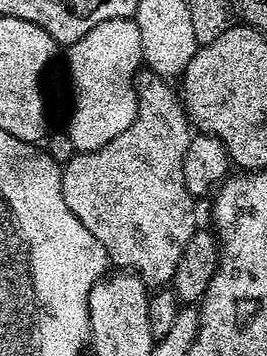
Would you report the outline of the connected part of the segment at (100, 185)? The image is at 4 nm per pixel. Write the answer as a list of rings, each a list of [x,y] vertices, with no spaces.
[[[149,69],[138,71],[134,80],[134,88],[136,90],[137,100],[137,116],[135,122],[123,130],[118,137],[113,138],[110,142],[97,151],[77,152],[69,157],[62,167],[61,189],[63,190],[63,200],[70,207],[71,212],[75,214],[75,218],[79,218],[79,222],[83,222],[83,226],[87,226],[87,230],[91,230],[91,234],[95,234],[95,238],[103,246],[103,250],[108,254],[110,261],[118,269],[131,272],[139,277],[149,290],[161,290],[172,281],[175,274],[175,266],[179,266],[179,258],[183,258],[183,250],[187,246],[187,242],[191,242],[191,234],[195,234],[199,230],[197,224],[197,204],[196,199],[187,190],[186,182],[183,179],[183,156],[187,154],[187,147],[193,137],[193,128],[189,122],[189,117],[185,113],[184,105],[180,101],[180,97],[176,89],[171,88],[172,84],[168,79],[155,74]]]

